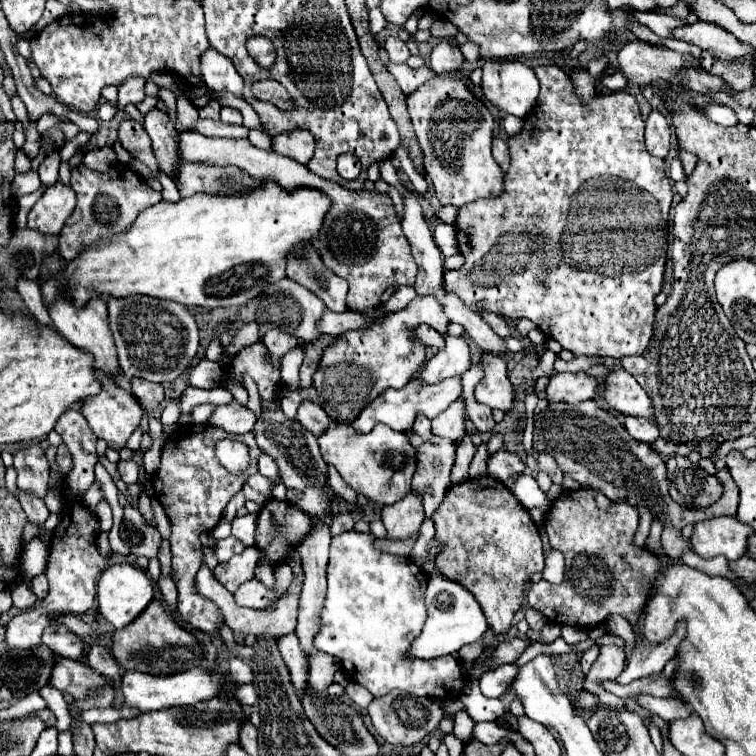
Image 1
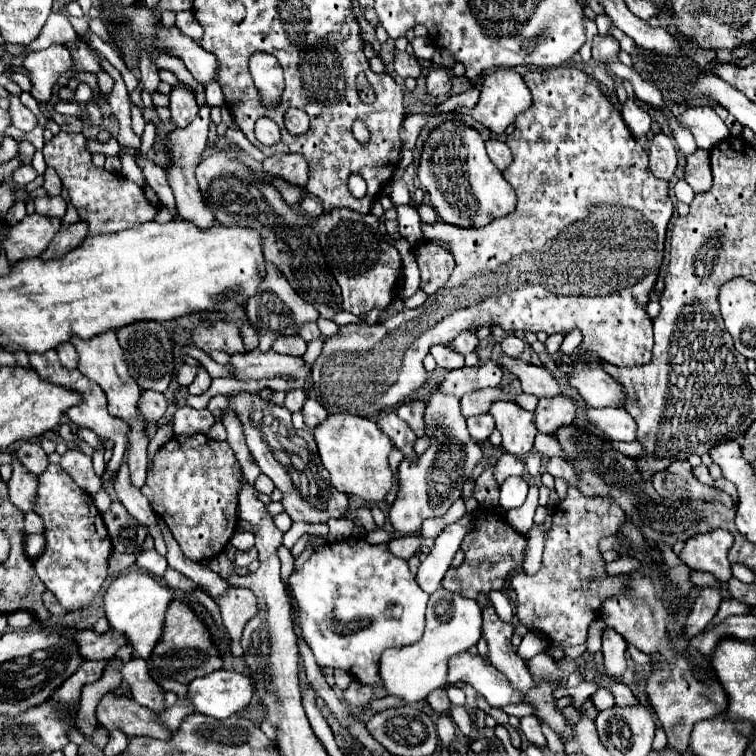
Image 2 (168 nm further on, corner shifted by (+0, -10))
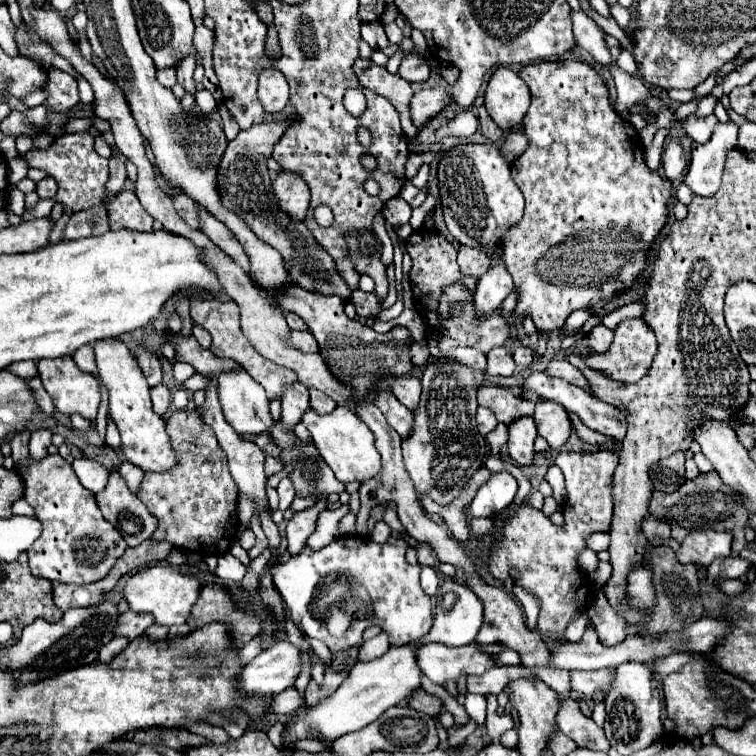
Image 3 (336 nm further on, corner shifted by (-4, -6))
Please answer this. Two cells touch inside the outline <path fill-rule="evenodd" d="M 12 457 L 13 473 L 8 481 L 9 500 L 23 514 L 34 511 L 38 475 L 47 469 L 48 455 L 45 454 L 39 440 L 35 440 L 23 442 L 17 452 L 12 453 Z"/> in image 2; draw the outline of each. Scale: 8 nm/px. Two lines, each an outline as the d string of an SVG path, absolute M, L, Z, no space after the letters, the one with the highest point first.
M39 440L23 442L16 452L19 464L23 465L25 470L30 471L35 477L47 469L49 465L47 457L48 455L45 454Z
M16 452L12 453L13 473L8 481L8 494L11 504L19 511L27 513L34 511L36 505L36 495L38 487L38 477L30 471L25 470L23 465L16 459Z

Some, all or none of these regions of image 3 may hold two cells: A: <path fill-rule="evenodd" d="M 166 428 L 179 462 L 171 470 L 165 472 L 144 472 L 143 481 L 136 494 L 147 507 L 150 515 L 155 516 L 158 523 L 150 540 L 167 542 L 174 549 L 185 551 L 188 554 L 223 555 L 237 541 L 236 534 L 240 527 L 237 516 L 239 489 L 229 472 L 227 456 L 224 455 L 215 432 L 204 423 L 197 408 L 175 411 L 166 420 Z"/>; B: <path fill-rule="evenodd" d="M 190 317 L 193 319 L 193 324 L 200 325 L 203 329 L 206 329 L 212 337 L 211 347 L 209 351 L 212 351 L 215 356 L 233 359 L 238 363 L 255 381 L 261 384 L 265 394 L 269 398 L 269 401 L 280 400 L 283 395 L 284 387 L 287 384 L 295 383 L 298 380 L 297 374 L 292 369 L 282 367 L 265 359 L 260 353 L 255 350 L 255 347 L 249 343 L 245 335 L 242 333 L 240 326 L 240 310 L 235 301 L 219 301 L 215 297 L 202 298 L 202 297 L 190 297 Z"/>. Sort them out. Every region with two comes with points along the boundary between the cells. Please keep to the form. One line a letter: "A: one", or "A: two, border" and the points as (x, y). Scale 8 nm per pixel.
A: one
B: one

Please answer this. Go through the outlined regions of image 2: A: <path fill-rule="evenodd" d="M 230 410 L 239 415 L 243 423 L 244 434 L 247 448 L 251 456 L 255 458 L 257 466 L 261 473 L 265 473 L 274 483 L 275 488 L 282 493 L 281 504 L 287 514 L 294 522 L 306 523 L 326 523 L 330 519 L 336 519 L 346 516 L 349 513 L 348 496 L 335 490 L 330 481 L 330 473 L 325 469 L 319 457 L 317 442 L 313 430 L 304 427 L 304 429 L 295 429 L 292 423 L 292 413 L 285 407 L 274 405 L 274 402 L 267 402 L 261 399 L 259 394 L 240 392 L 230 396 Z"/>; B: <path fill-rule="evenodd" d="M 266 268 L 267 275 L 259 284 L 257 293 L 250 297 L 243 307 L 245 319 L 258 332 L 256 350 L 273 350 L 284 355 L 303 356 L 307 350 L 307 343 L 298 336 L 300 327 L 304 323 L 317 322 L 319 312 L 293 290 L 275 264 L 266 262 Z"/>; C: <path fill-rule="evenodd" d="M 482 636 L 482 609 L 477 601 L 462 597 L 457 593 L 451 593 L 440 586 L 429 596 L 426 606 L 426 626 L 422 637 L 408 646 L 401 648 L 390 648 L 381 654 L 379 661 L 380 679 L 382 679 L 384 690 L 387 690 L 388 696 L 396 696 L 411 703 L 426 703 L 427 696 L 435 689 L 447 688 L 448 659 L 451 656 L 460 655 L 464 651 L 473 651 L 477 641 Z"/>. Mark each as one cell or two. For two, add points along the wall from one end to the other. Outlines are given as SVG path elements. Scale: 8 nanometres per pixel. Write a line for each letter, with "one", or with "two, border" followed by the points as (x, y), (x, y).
A: one
B: two, border (297, 336), (280, 335), (271, 344), (272, 349)
C: one

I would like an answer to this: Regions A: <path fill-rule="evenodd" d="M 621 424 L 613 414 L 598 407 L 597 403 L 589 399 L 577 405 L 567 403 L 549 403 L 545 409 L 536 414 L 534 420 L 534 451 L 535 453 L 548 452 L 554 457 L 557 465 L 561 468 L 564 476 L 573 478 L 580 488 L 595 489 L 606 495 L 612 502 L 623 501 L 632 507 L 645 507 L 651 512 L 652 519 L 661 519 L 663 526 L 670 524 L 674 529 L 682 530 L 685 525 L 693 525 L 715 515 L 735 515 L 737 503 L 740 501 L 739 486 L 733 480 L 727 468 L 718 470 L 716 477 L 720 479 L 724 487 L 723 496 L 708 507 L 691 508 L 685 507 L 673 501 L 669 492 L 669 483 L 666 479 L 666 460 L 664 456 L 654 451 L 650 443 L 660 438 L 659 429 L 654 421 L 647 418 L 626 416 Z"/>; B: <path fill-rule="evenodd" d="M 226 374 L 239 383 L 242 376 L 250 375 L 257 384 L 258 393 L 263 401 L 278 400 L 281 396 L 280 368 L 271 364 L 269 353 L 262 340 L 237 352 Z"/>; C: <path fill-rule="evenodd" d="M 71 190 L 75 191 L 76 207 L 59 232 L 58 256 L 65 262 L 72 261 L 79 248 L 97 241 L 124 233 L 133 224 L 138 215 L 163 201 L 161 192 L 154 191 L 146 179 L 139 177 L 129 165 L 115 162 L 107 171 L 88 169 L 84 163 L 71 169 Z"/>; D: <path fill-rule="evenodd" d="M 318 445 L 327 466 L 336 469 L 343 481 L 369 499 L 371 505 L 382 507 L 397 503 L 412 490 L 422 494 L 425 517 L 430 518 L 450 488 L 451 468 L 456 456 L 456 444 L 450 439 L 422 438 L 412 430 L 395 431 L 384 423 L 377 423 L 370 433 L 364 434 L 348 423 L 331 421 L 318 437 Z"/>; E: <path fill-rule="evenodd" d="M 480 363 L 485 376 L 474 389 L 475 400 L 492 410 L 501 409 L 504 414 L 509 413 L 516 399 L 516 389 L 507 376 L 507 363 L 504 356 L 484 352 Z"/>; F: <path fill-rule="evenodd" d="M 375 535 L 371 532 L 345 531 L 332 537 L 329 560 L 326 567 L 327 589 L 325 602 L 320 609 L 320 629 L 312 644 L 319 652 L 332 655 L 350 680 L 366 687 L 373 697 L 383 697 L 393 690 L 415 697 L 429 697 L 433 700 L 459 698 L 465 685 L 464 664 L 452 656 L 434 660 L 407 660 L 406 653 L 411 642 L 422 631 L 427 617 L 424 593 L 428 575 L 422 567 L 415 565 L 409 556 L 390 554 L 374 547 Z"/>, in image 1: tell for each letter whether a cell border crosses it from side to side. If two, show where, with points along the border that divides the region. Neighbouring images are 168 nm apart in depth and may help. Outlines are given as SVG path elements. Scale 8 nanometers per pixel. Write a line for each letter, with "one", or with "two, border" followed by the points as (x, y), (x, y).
A: two, border (622, 424), (634, 438), (649, 444)
B: one
C: one
D: two, border (405, 432), (407, 440), (415, 450), (415, 470), (411, 479), (412, 489)
E: one
F: one

